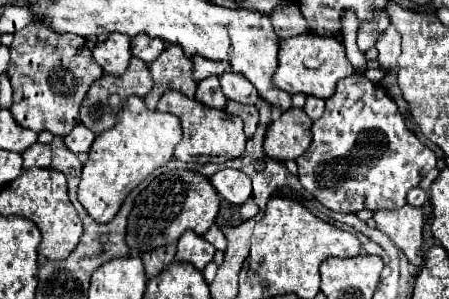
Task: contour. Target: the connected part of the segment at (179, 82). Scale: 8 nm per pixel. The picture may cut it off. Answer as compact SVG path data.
M169 45L151 65L151 77L155 81L153 89L145 97L149 111L155 111L157 101L169 89L181 91L187 97L195 97L197 81L193 79L193 61L177 45Z

